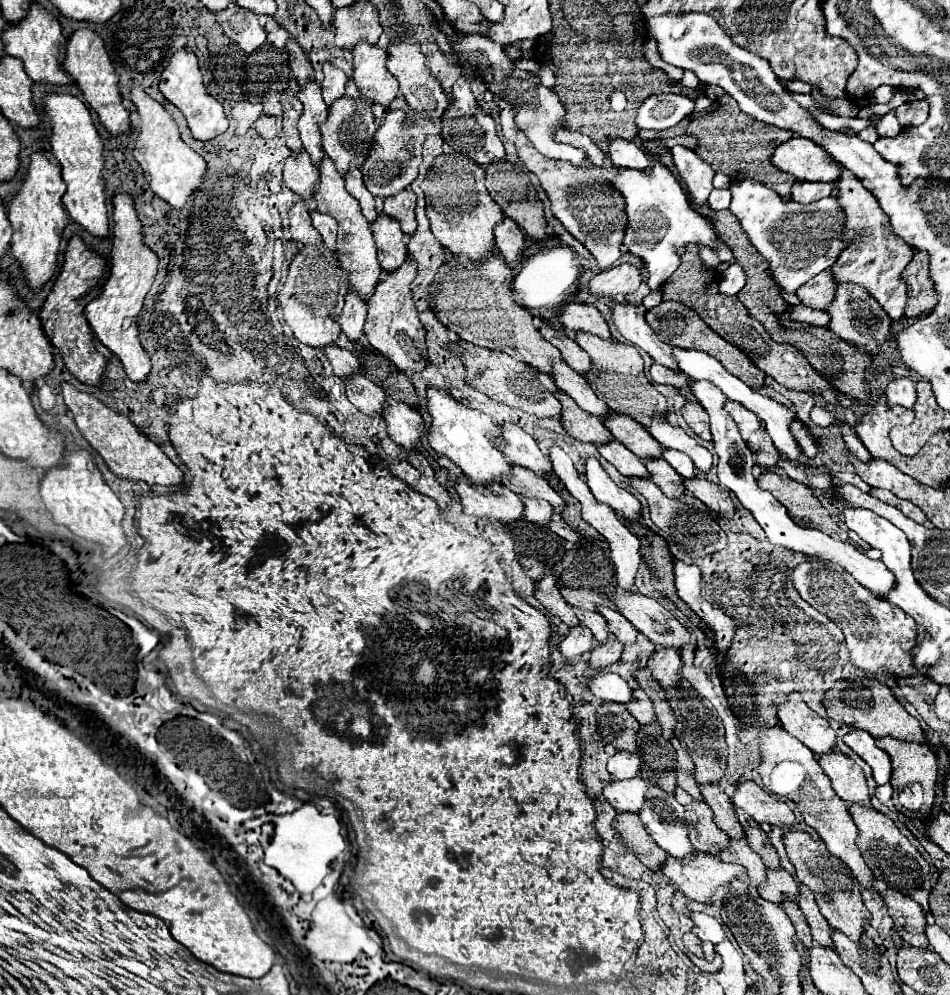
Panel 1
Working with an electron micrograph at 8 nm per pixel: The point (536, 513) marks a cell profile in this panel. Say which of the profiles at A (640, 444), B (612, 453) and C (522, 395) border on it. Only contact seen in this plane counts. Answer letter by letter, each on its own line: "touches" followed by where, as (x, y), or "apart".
A: apart
B: apart
C: apart

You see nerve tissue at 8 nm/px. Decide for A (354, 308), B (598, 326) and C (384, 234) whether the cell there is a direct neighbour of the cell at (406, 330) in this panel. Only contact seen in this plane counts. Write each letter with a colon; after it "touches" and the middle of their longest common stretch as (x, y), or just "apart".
A: touches (364, 324)
B: apart
C: touches (397, 268)

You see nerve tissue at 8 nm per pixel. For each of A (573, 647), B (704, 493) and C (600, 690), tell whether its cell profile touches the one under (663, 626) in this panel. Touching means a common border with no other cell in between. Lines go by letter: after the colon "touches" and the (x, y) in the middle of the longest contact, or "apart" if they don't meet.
A: apart
B: apart
C: apart

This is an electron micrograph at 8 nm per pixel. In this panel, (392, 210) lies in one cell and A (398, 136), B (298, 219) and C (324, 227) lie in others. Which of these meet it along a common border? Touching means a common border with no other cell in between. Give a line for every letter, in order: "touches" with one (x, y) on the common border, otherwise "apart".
A: touches (396, 193)
B: apart
C: apart

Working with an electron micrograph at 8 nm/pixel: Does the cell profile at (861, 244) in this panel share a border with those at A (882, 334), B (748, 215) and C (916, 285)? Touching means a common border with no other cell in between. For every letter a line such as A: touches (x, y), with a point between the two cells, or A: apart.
A: touches (870, 296)
B: touches (841, 230)
C: touches (906, 283)

